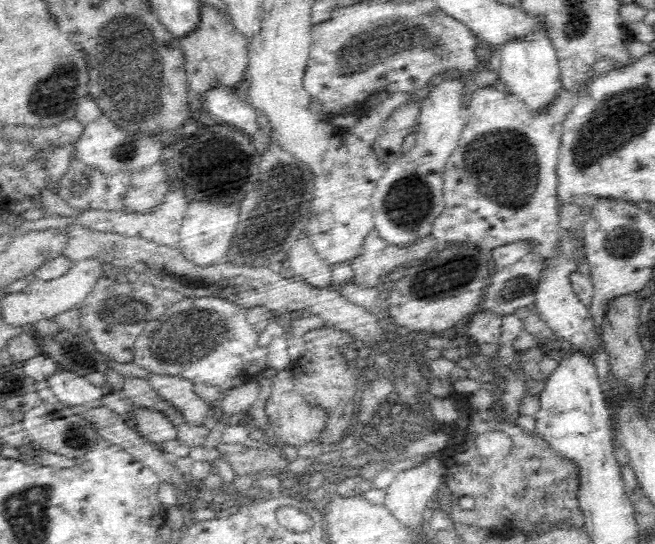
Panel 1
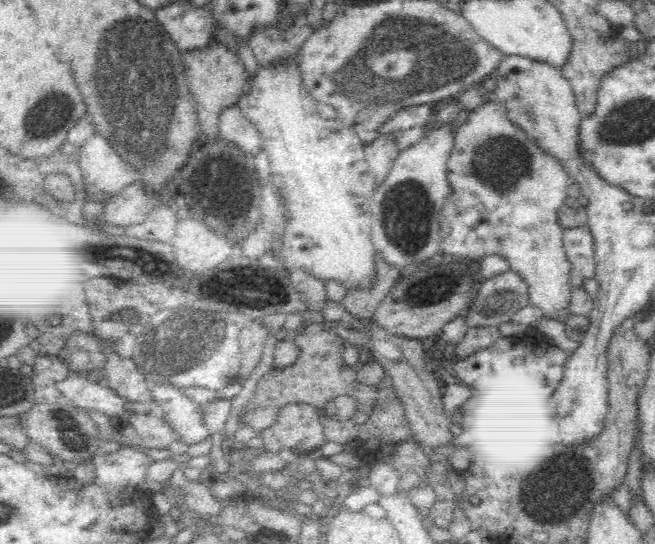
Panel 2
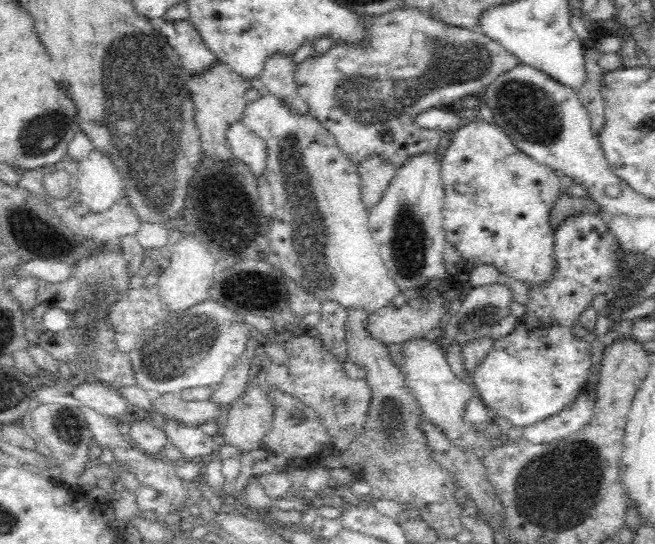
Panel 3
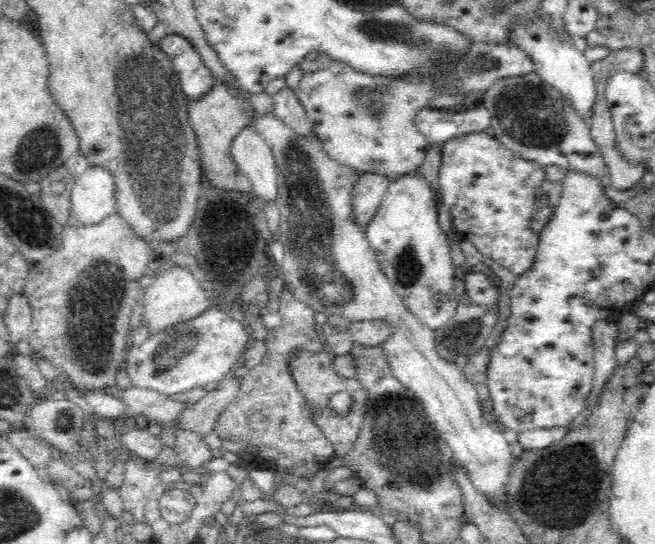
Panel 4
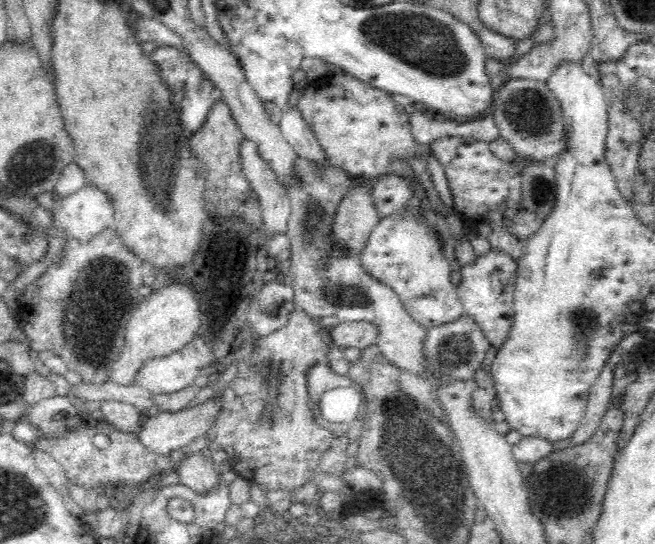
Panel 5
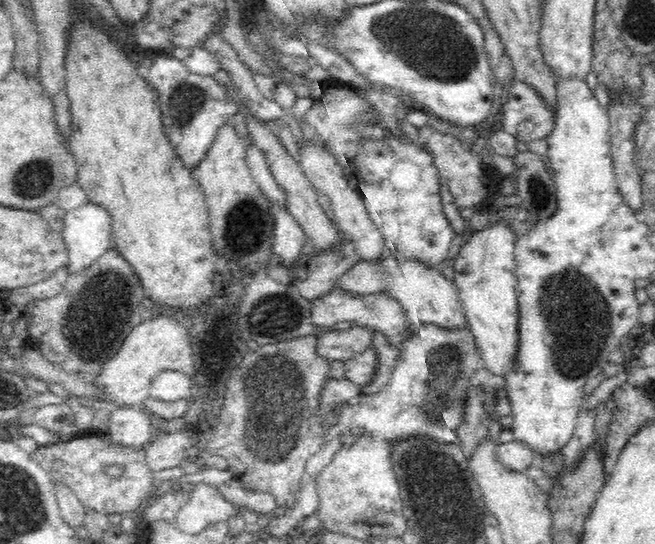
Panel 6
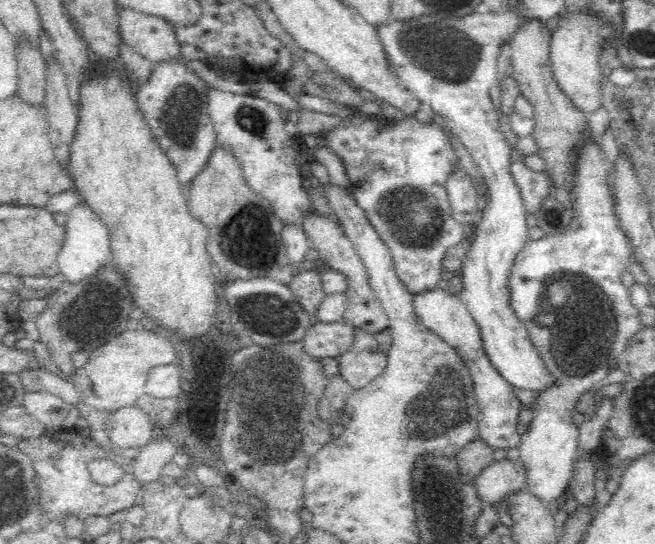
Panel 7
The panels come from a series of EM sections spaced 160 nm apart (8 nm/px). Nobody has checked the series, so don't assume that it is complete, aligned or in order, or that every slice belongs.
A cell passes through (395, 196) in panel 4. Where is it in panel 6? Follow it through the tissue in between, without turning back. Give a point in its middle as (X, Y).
(425, 294)

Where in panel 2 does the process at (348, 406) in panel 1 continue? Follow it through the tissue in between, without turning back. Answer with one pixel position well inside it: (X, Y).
(320, 374)

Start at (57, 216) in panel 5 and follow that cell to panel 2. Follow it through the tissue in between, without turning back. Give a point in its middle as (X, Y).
(102, 173)

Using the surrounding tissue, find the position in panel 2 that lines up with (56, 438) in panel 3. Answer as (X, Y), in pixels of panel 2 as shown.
(56, 438)

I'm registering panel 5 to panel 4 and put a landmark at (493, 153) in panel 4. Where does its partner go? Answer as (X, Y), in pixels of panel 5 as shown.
(493, 153)

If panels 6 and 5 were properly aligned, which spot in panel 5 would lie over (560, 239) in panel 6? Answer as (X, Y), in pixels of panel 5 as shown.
(563, 245)

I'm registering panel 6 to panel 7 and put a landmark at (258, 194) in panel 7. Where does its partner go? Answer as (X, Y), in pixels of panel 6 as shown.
(261, 200)

